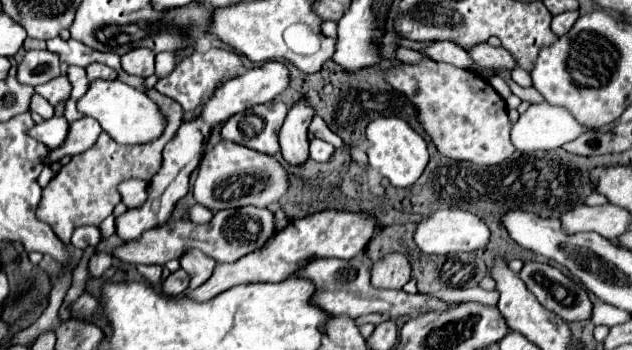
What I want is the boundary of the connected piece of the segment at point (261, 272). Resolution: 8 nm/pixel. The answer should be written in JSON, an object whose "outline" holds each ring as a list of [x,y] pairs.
{"outline":[[[325,210],[319,214],[305,216],[301,220],[291,220],[287,228],[279,230],[275,236],[271,236],[263,248],[257,252],[251,252],[249,256],[239,258],[233,264],[217,264],[211,278],[195,288],[187,290],[185,298],[197,300],[197,302],[207,302],[213,296],[239,286],[239,284],[253,284],[253,282],[281,282],[293,276],[297,270],[305,268],[309,260],[315,258],[355,258],[359,252],[367,248],[367,242],[373,238],[377,230],[377,224],[371,216],[367,214],[353,214],[353,212],[335,212],[335,210]]]}

